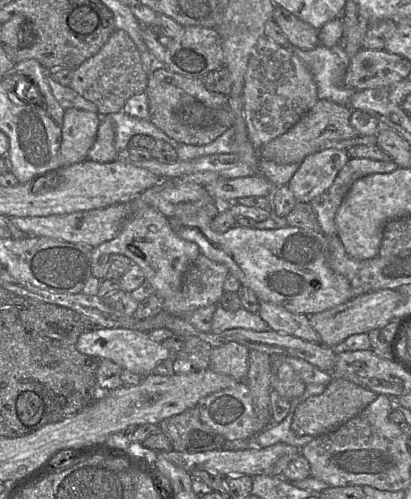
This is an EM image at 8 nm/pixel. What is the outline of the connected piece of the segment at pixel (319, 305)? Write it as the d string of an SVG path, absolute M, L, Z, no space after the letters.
M253 174L239 178L220 178L204 186L213 202L206 205L192 203L179 204L176 215L169 218L173 231L182 239L194 242L200 252L209 259L225 264L241 285L254 291L259 301L277 304L291 312L310 315L343 304L352 298L349 281L335 273L328 264L328 237L321 230L314 231L301 227L278 227L277 229L256 229L234 226L228 231L218 233L211 228L211 222L219 213L219 205L229 204L229 200L237 200L247 196L269 196L275 189L273 184L262 174Z

